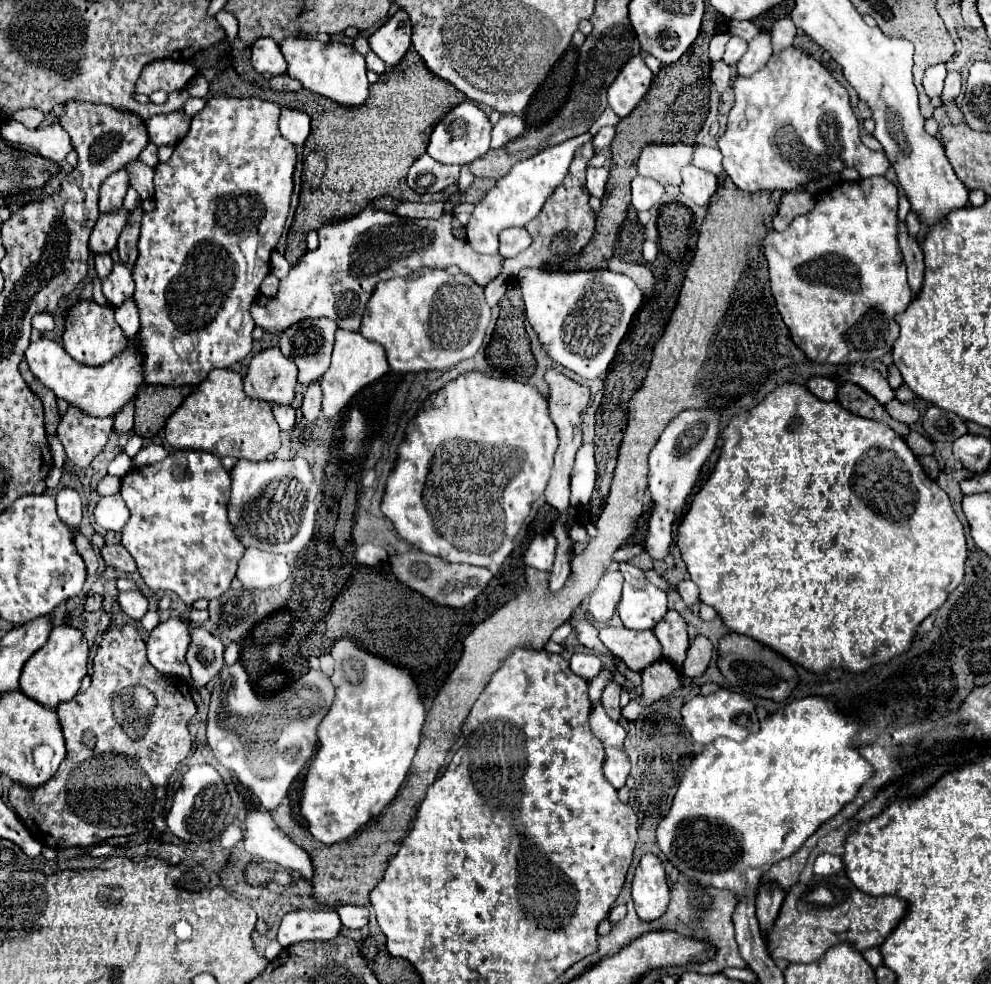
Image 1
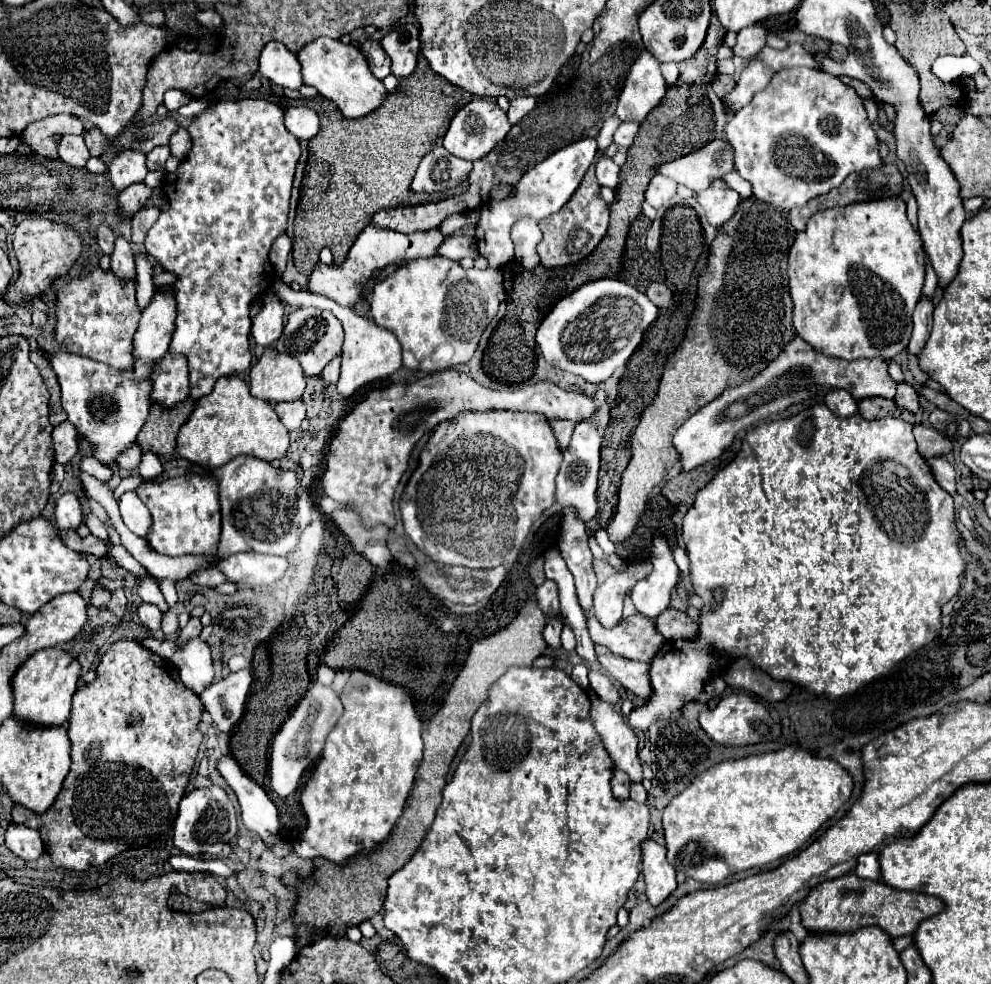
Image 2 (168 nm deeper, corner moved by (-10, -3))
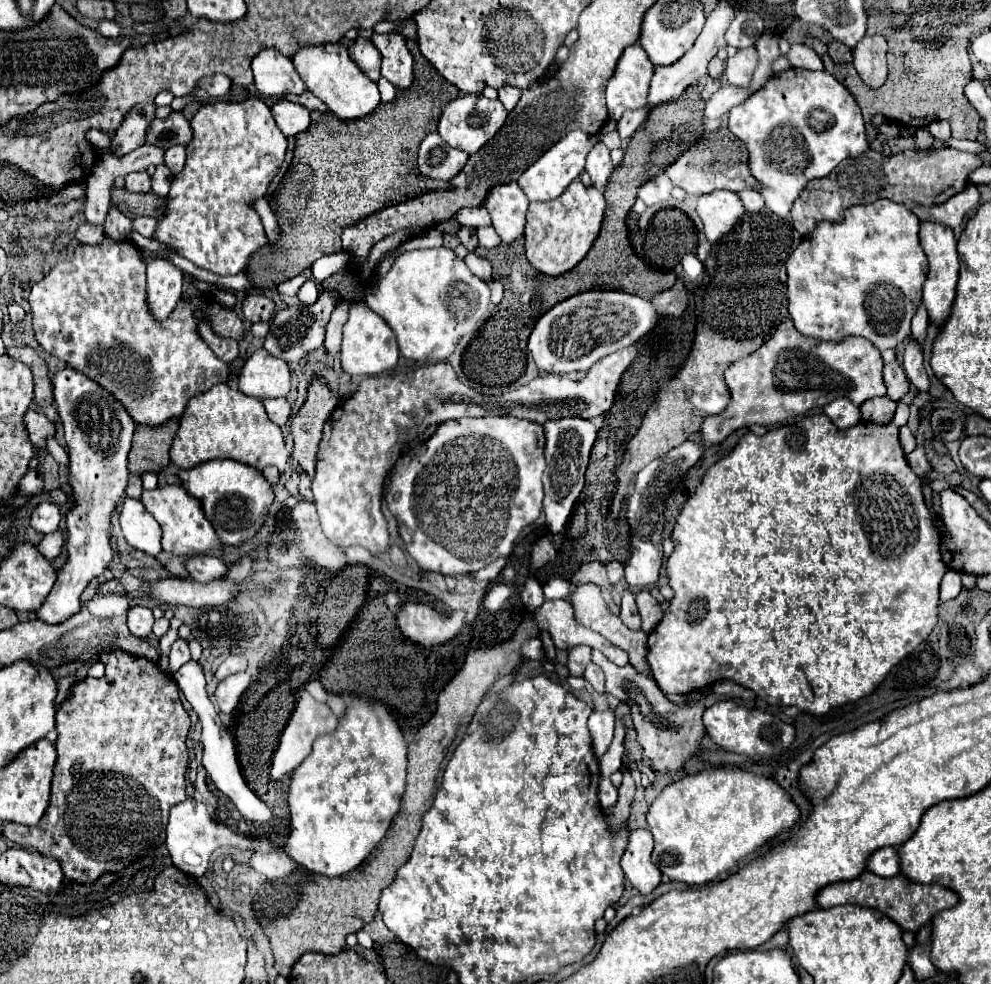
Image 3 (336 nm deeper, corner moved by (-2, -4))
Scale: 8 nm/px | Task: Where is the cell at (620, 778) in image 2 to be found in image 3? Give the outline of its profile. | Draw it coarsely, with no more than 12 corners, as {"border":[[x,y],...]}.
{"border":[[601,778],[599,804],[613,806],[617,788],[609,778]]}

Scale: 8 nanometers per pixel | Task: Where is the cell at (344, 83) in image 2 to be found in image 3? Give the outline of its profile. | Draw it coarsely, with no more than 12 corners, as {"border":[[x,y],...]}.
{"border":[[343,44],[305,46],[291,60],[307,90],[341,120],[381,102]]}

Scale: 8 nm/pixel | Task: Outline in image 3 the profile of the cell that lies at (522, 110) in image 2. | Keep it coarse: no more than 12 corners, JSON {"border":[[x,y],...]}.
{"border":[[515,86],[499,88],[501,104],[513,110],[521,90]]}

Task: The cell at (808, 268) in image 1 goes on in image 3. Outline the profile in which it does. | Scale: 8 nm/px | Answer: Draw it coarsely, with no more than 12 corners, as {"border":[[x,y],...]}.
{"border":[[877,200],[785,262],[817,340],[909,336],[929,264],[921,220]]}

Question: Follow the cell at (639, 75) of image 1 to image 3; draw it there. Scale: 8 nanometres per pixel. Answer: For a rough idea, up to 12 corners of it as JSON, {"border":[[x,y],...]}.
{"border":[[639,44],[623,50],[605,88],[613,120],[645,104],[653,68]]}

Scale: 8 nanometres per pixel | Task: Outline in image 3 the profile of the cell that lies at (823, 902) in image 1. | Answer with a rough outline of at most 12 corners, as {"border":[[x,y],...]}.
{"border":[[863,872],[817,894],[837,904],[883,912],[917,932],[959,896],[939,884],[915,884],[901,874]]}

